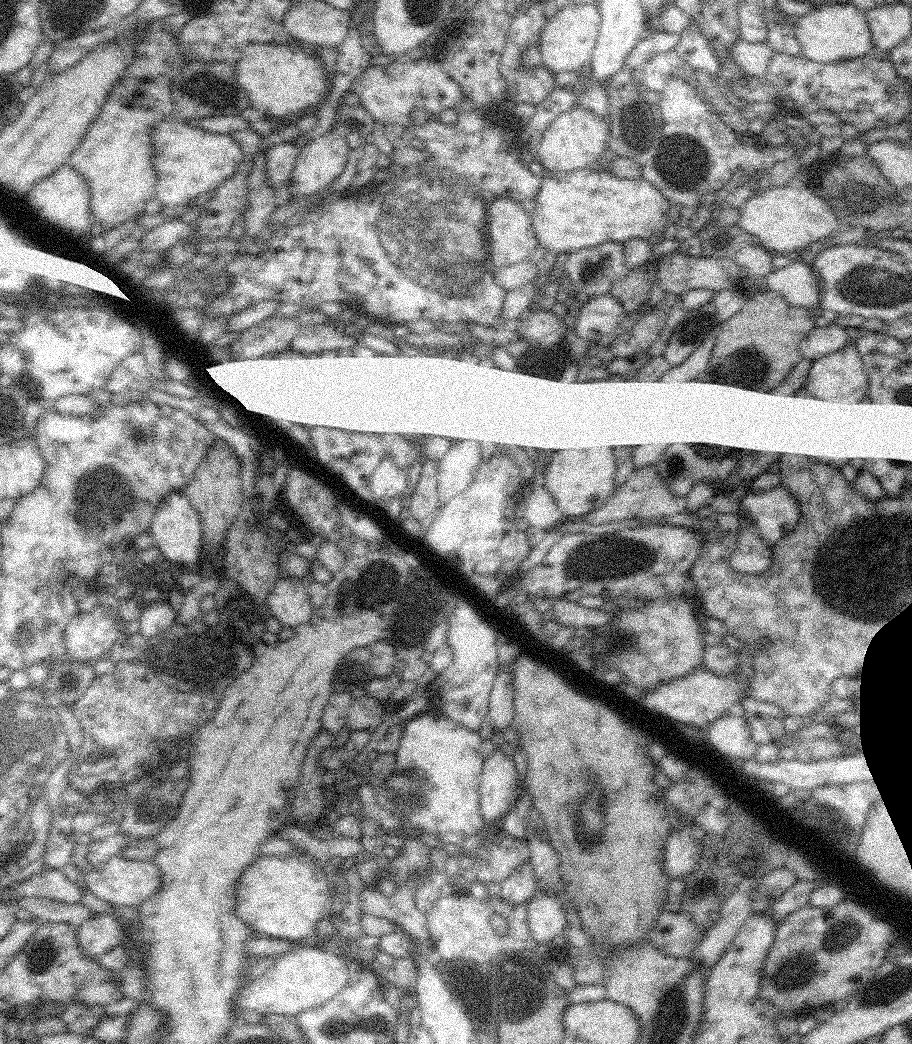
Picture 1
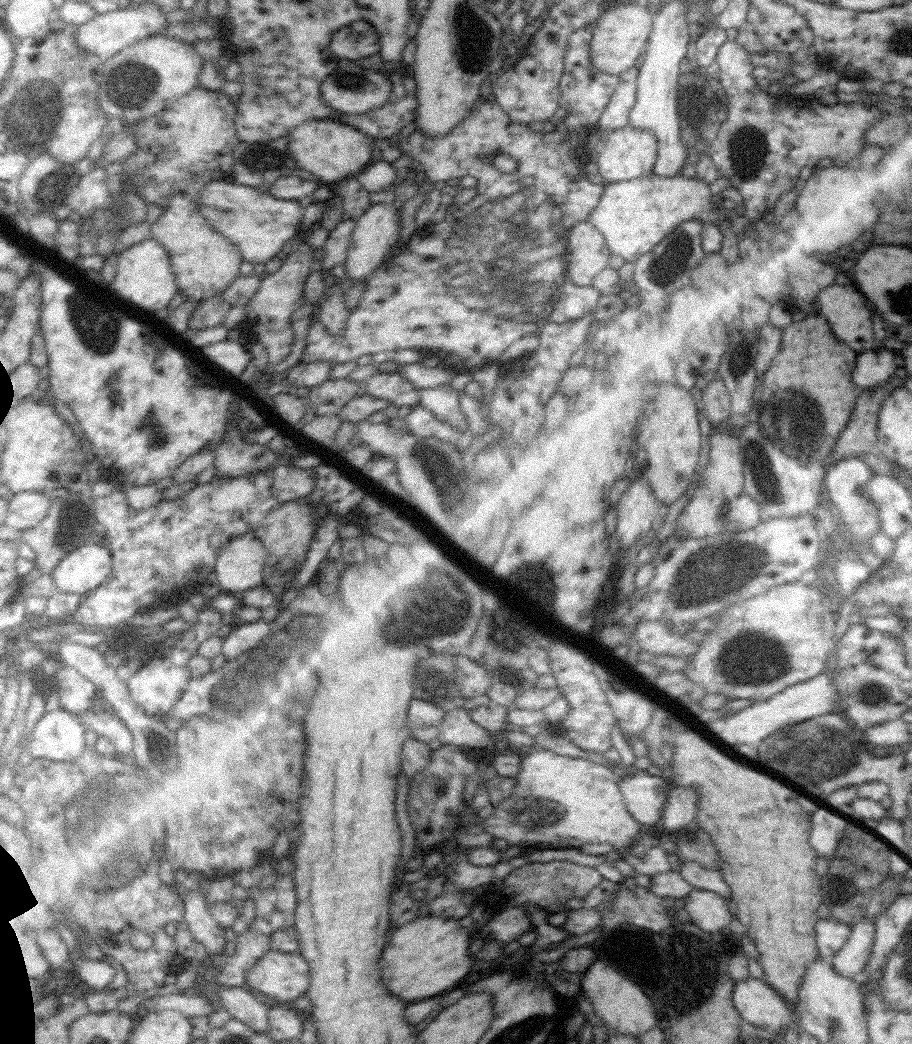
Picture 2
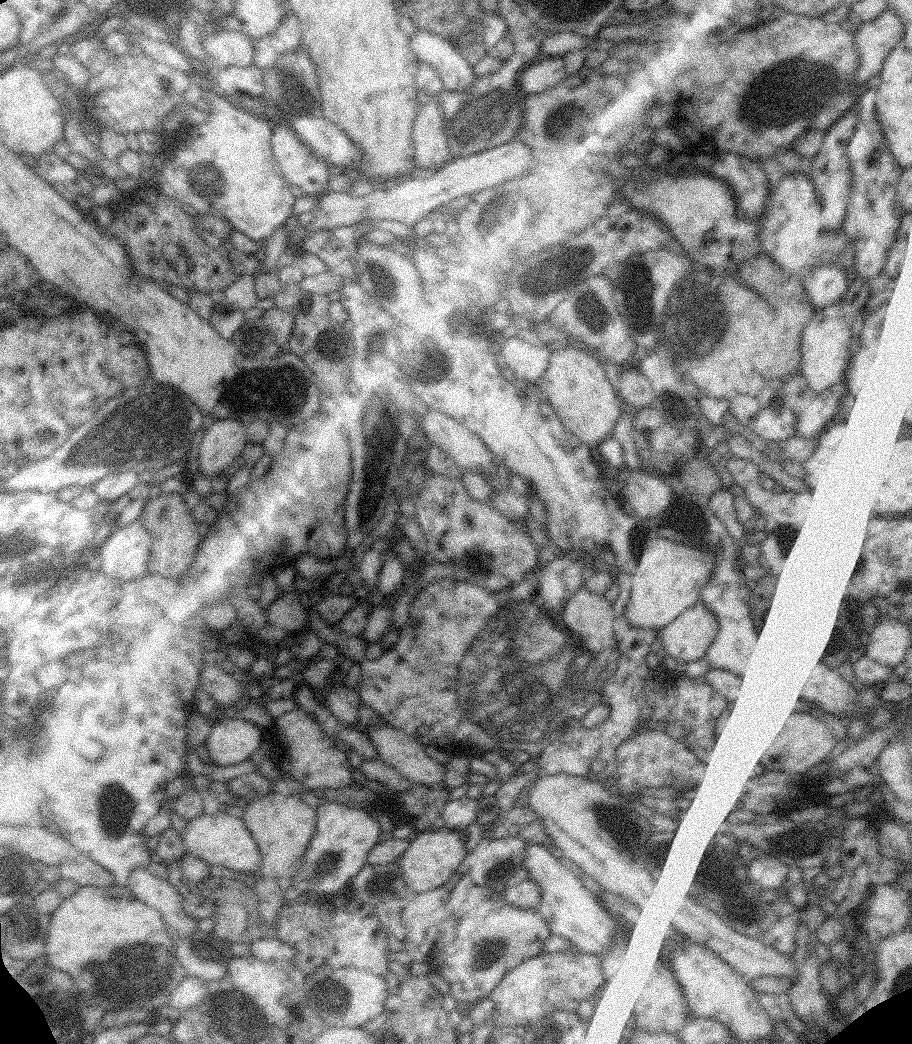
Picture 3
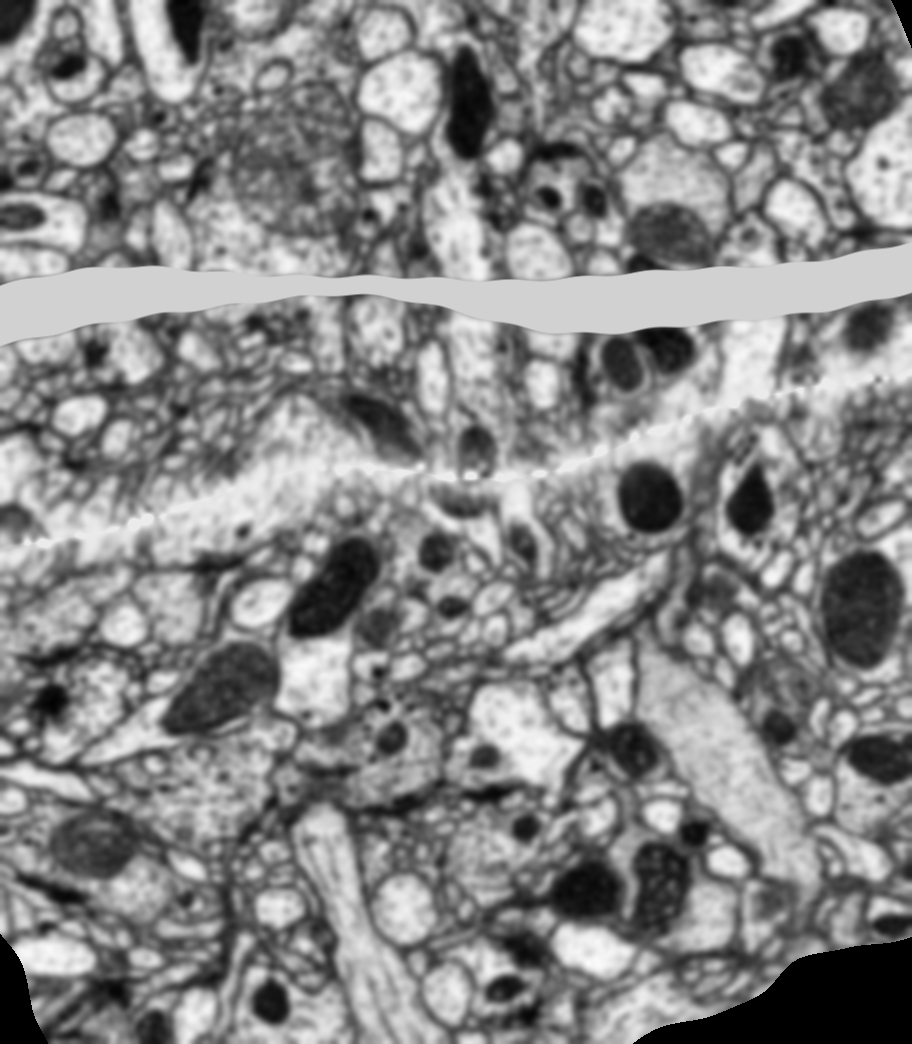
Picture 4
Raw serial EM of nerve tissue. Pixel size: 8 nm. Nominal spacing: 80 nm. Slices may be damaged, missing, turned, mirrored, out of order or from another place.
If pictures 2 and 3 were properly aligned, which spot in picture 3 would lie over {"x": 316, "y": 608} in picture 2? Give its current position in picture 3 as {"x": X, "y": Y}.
{"x": 178, "y": 456}

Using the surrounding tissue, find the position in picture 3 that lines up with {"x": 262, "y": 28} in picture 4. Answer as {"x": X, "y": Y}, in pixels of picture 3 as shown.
{"x": 628, "y": 745}

